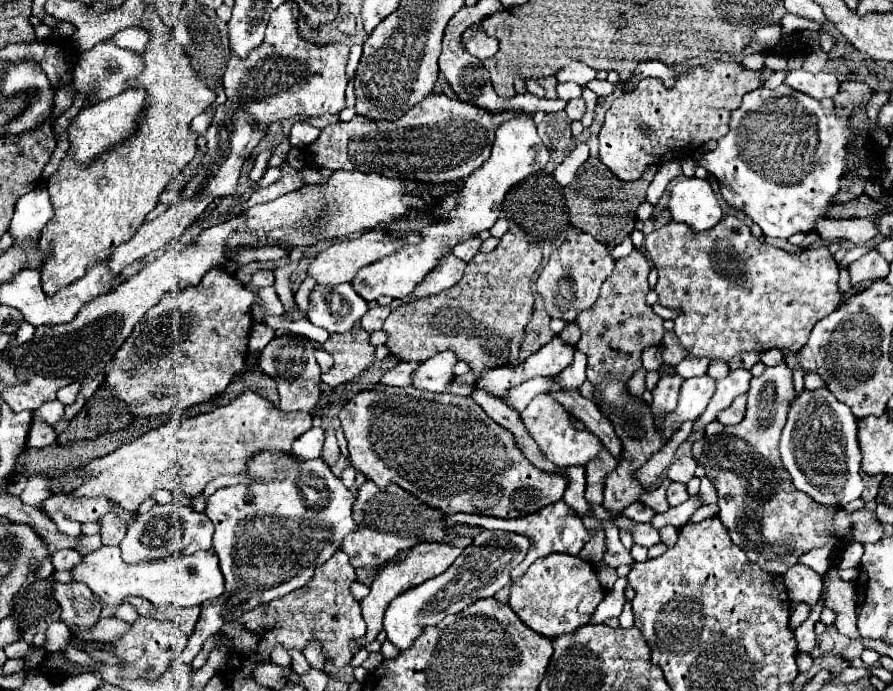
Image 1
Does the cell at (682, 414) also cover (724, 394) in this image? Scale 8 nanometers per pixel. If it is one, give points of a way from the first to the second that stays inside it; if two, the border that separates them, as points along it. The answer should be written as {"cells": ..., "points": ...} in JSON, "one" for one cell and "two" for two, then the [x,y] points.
{"cells":"two","points":[[693,422],[695,422],[705,412],[705,409],[707,408],[707,405],[709,404],[711,397],[713,397],[714,390],[716,389],[716,381]]}

